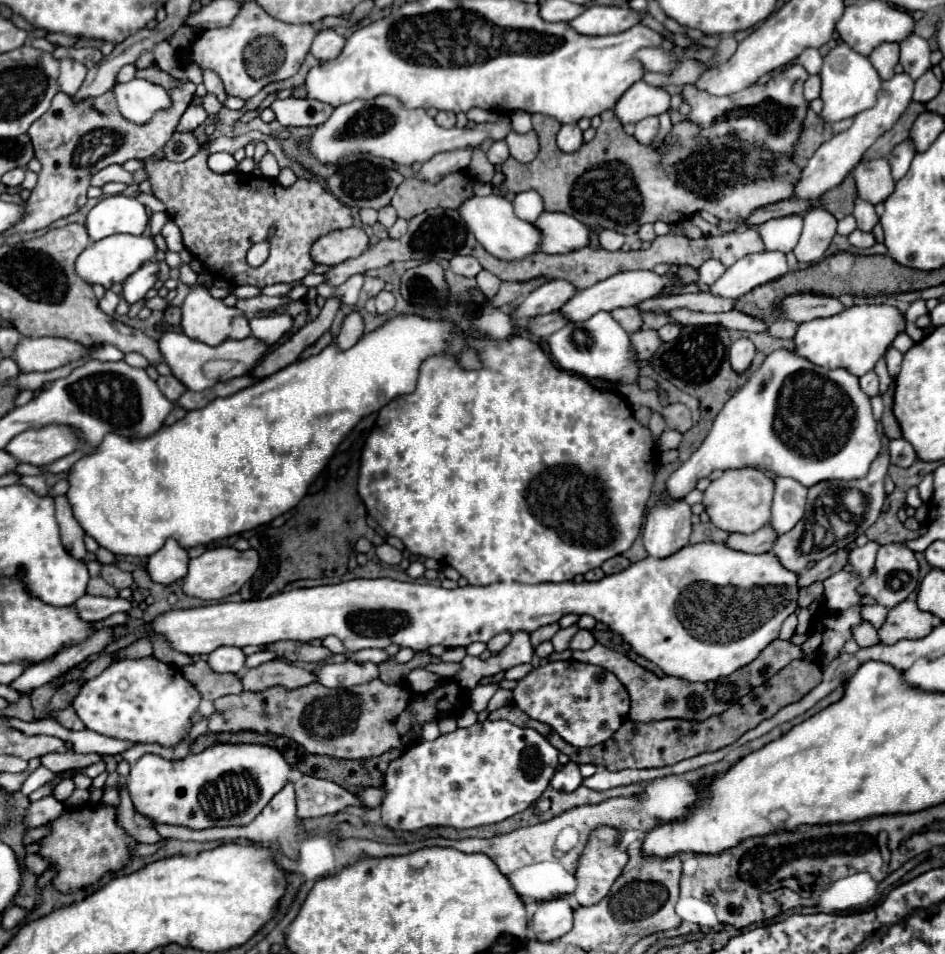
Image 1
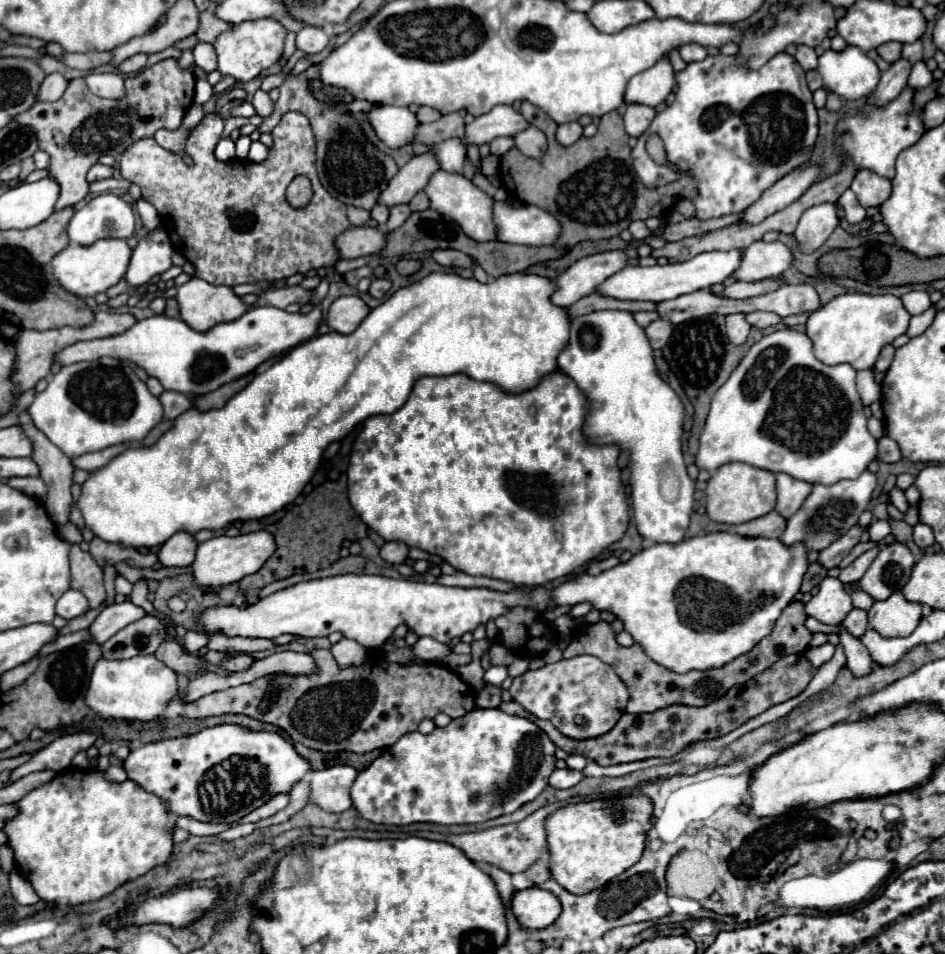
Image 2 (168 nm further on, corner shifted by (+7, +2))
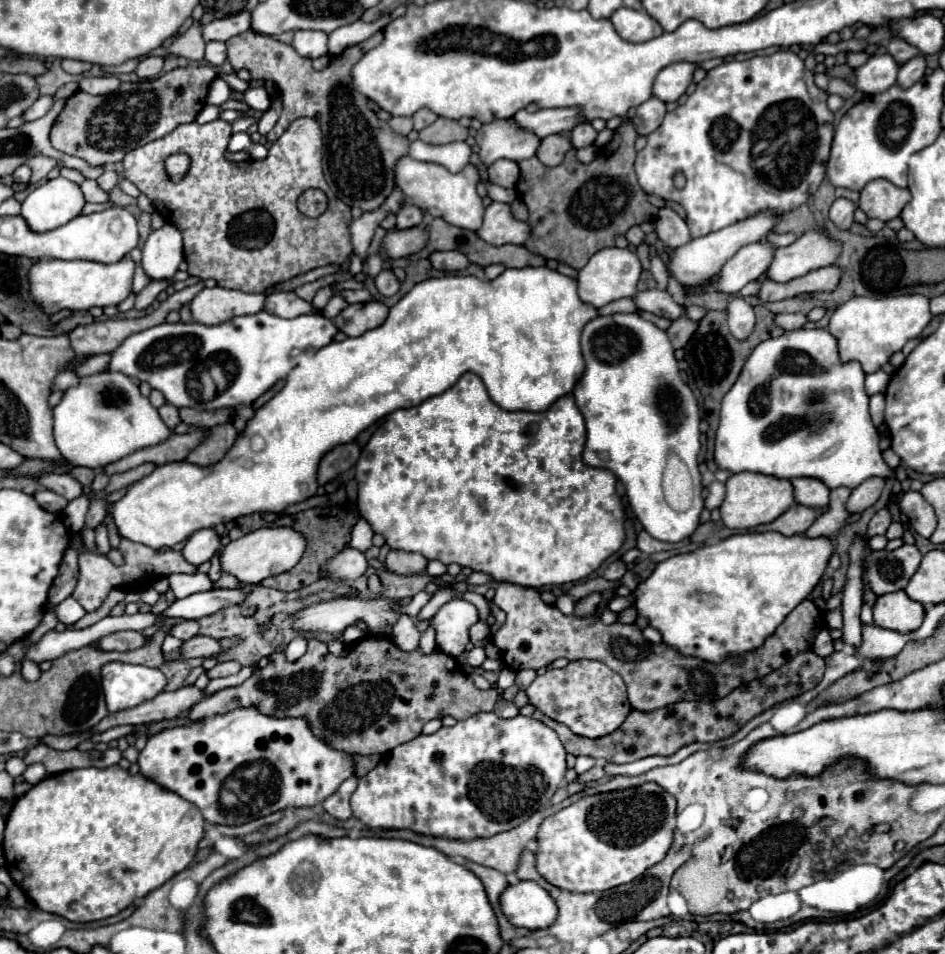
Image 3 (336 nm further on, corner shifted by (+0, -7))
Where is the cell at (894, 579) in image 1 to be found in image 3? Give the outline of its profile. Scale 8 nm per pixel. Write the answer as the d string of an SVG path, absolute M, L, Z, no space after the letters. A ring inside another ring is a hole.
M904 544L898 550L876 550L868 558L868 586L876 596L904 590L918 570L922 554L916 546Z

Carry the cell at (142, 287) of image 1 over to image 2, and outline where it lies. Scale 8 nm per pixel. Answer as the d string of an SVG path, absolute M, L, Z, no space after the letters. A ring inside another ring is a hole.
M151 231L139 245L133 249L125 281L129 287L139 287L151 281L151 277L161 275L171 267L173 245L165 231Z

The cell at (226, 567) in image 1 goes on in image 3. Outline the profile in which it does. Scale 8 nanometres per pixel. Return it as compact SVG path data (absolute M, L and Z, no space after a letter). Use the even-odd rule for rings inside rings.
M274 526L274 528L258 528L248 534L244 534L238 540L230 540L220 556L220 564L224 572L234 574L238 580L248 584L260 584L264 578L278 576L282 572L288 572L294 568L306 548L304 534L296 532L290 526Z

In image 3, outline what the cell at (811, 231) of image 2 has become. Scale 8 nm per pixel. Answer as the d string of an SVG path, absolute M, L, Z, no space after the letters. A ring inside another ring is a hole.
M838 198L838 200L834 200L834 204L832 204L832 208L830 208L830 220L832 220L838 228L846 230L846 228L850 228L850 224L854 222L854 210L856 210L856 208L858 208L858 206L856 206L852 200Z

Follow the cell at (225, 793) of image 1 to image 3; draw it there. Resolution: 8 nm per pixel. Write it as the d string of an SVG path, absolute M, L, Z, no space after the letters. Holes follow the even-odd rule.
M254 706L234 708L226 714L214 714L186 726L174 726L158 732L148 738L138 764L146 778L196 804L208 822L230 826L246 824L284 808L322 804L346 778L354 776L354 754L330 748L330 744L312 732L306 718L266 716Z

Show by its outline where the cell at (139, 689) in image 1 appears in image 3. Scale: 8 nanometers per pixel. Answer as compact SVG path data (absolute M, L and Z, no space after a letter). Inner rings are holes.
M110 662L102 666L102 690L110 712L132 708L162 692L166 678L158 668Z

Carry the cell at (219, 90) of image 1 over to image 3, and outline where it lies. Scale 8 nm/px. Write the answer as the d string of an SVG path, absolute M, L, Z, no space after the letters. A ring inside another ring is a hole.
M208 42L206 44L206 56L204 56L212 66L222 66L226 60L226 44L224 42Z

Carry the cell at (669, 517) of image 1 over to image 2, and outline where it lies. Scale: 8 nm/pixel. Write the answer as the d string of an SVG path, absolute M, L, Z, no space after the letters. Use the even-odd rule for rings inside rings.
M593 311L579 319L571 321L569 343L557 357L559 369L569 375L579 389L591 401L591 413L585 421L587 439L593 443L617 443L621 449L631 455L631 497L633 497L633 517L639 535L647 543L679 543L685 537L689 527L689 517L693 511L693 493L695 481L687 477L683 453L681 453L681 435L683 435L683 403L675 391L657 375L653 349L643 333L643 329L633 321L627 311ZM669 467L679 477L679 495L675 501L667 501L661 491L661 473Z

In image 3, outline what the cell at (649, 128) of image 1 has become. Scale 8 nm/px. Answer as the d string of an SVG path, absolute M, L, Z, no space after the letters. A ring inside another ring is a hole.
M652 96L636 108L636 116L632 118L632 124L640 136L648 136L662 124L664 116L666 116L666 104L656 96Z

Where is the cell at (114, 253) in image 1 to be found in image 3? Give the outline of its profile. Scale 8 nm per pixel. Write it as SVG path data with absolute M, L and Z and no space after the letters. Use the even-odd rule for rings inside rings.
M130 256L114 264L98 264L90 260L56 260L42 258L36 260L28 272L30 298L46 312L54 314L58 310L90 310L92 306L116 306L132 292L134 262Z

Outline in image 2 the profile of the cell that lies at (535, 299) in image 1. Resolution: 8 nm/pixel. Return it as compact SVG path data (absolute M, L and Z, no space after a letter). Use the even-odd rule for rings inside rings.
M607 251L579 259L553 281L555 291L551 295L551 303L557 307L569 307L581 297L591 295L599 283L603 283L625 265L627 255L623 251Z

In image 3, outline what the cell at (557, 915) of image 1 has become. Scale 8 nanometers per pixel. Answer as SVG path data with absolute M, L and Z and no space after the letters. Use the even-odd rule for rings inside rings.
M532 880L506 886L500 894L500 908L510 924L528 930L548 928L558 916L558 906L552 896Z

